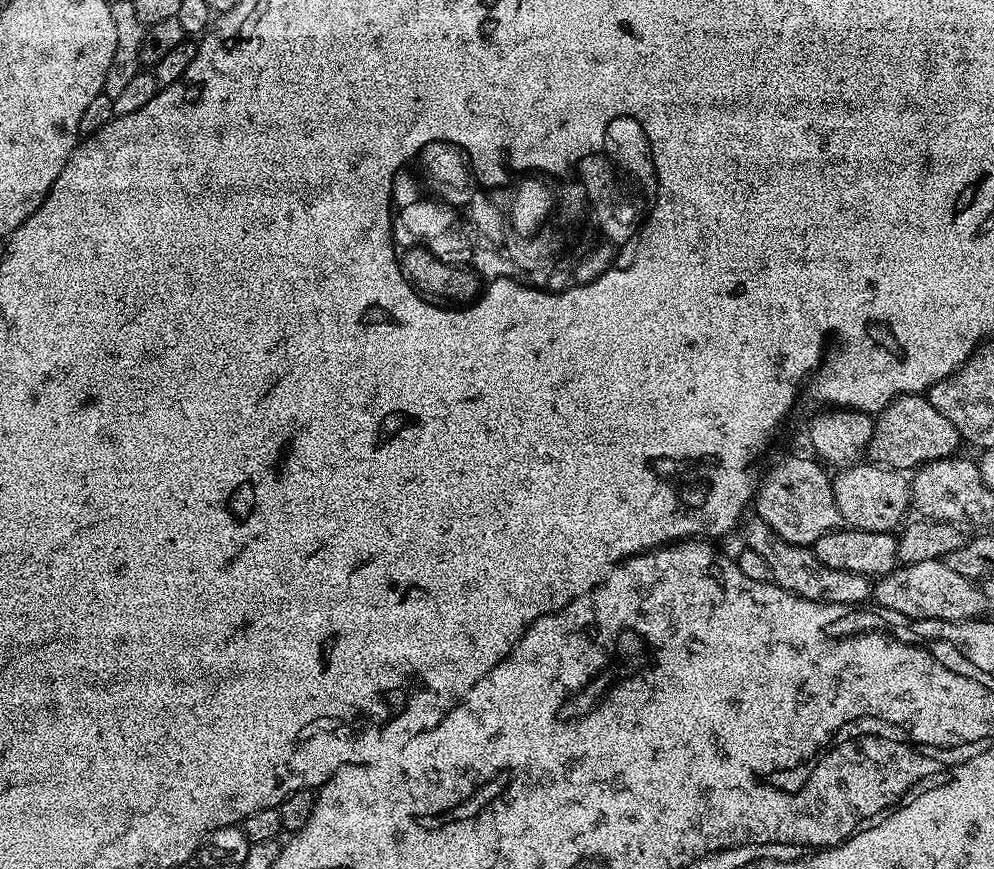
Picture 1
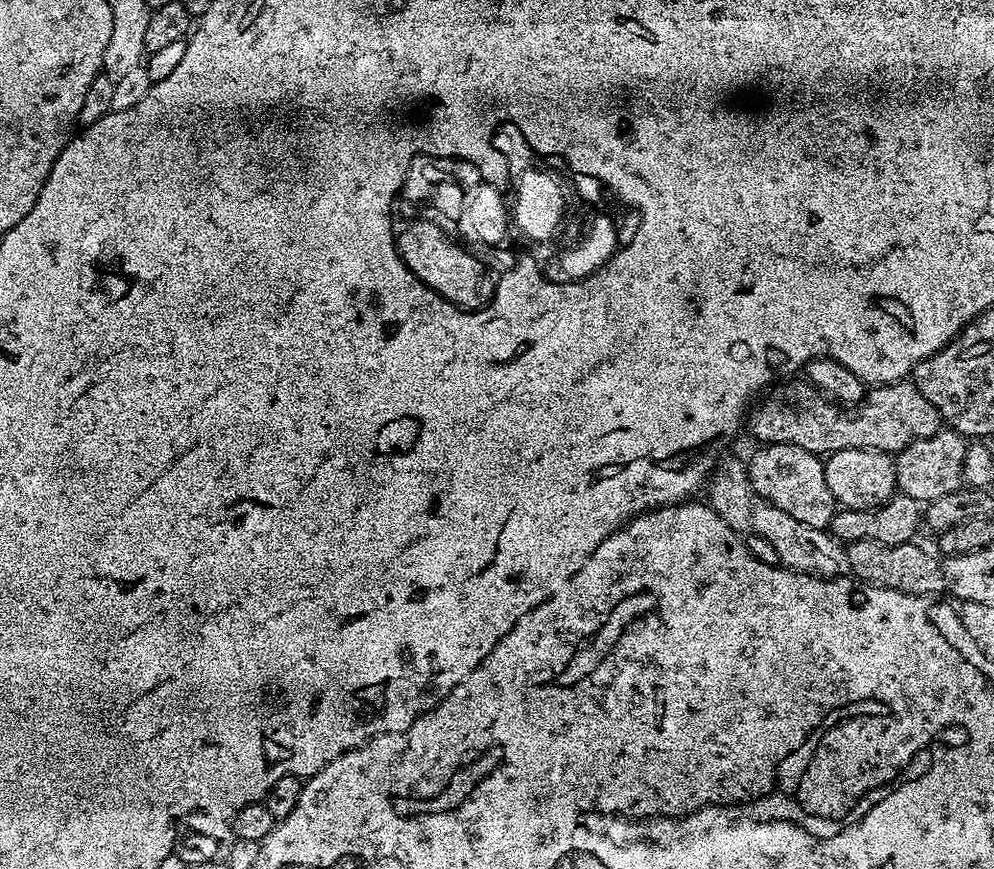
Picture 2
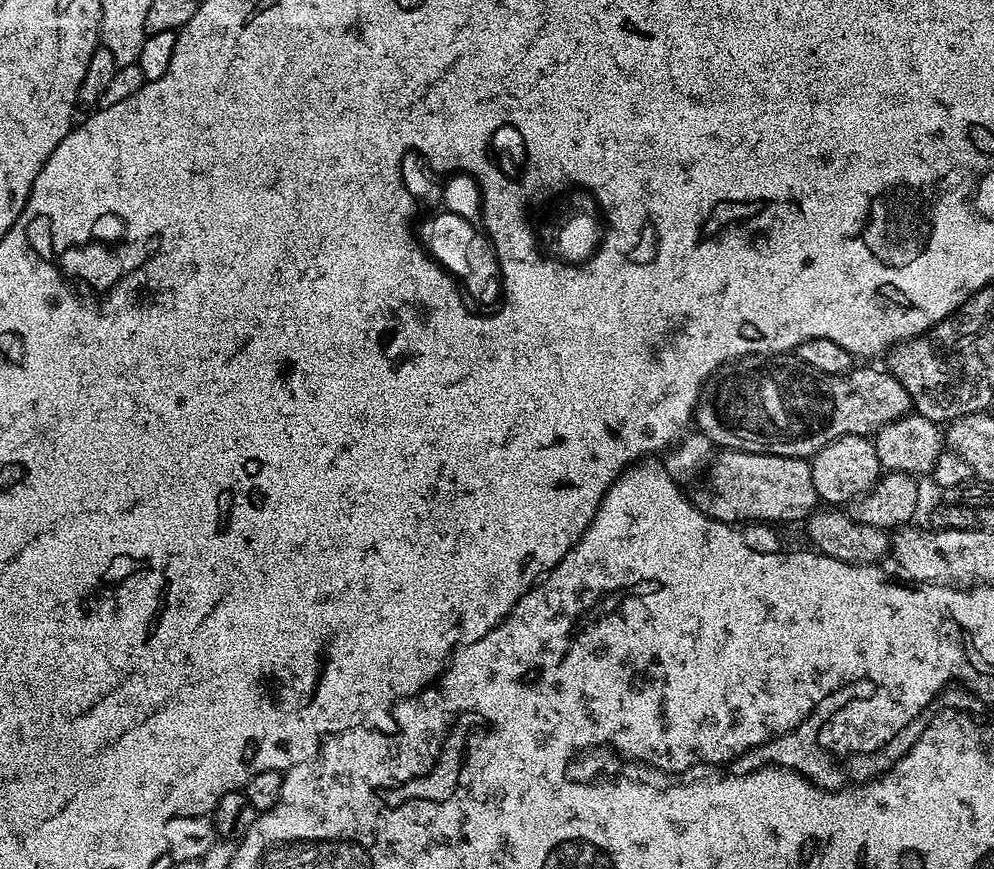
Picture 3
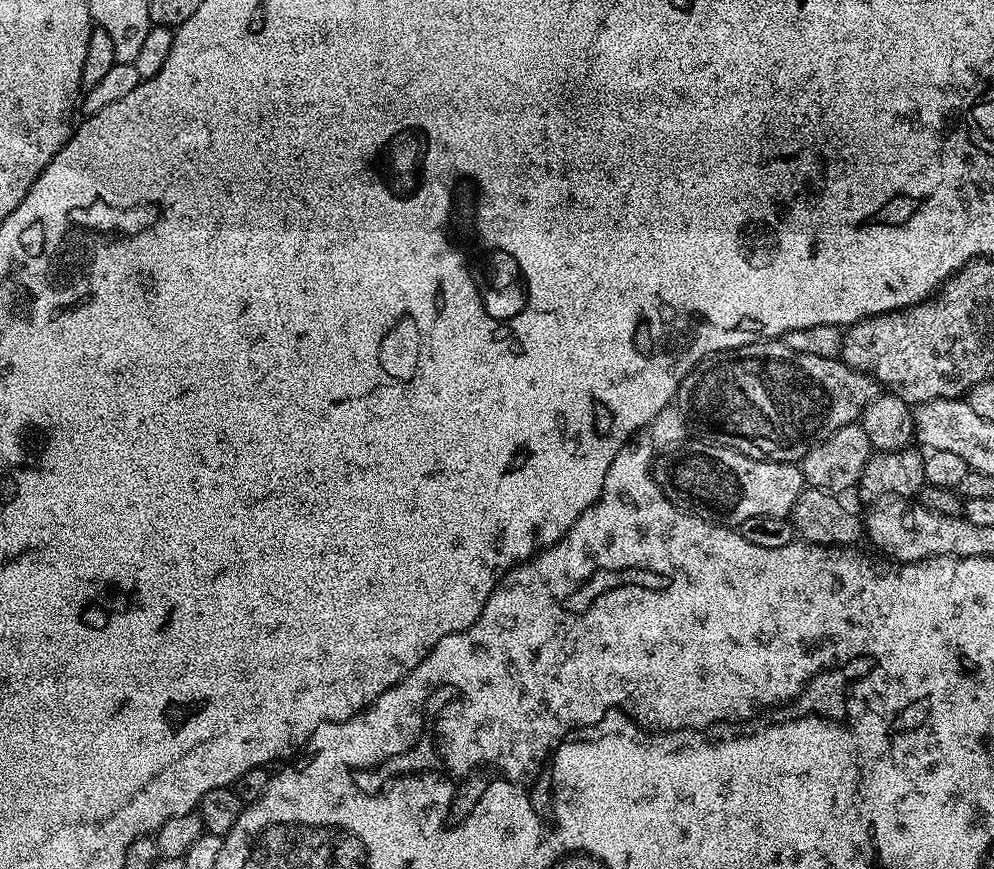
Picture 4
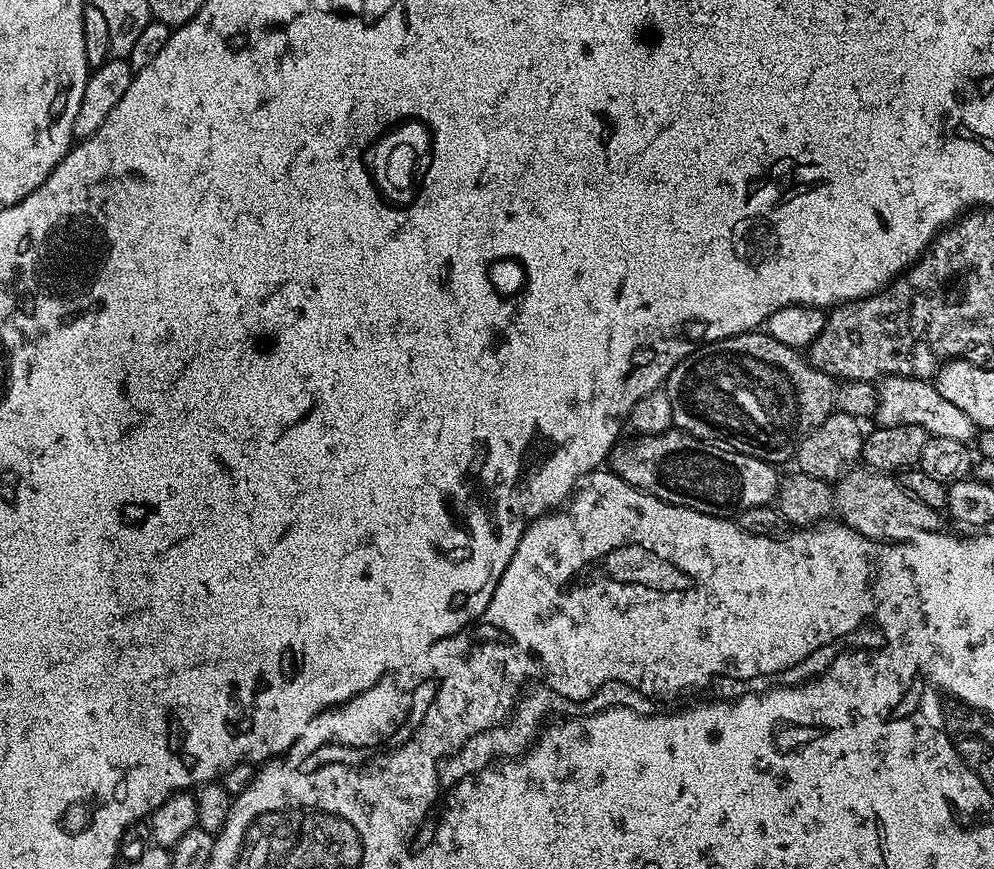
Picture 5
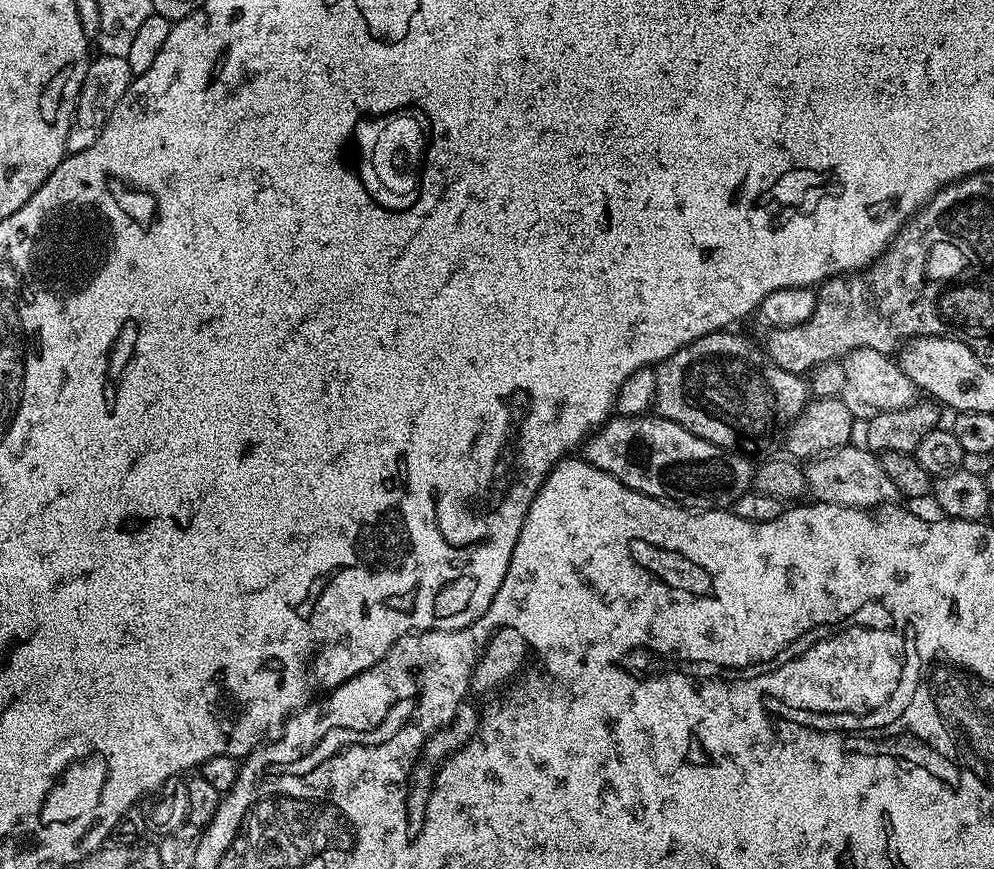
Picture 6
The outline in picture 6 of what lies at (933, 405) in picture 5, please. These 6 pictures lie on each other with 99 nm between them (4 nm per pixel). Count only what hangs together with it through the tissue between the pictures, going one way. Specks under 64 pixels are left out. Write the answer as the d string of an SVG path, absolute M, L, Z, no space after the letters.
M855 348L848 353L843 365L846 382L839 399L843 400L846 410L850 410L850 414L857 421L867 422L883 412L902 410L906 406L917 403L916 384L910 382L910 378L906 378L899 363L891 355L869 348Z

